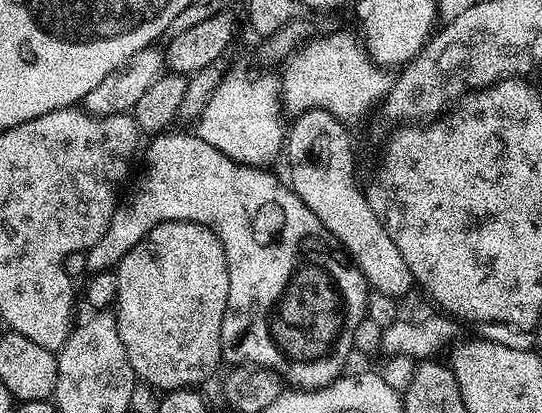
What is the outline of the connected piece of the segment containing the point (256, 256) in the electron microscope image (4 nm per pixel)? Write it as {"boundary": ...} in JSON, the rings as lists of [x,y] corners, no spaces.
{"boundary":[[[168,130],[154,137],[148,143],[151,145],[147,148],[147,165],[144,166],[143,173],[140,174],[139,181],[135,184],[135,189],[128,196],[126,193],[116,203],[113,218],[109,222],[109,226],[105,226],[105,234],[101,234],[101,238],[97,238],[97,242],[93,242],[93,246],[86,251],[87,272],[94,274],[118,269],[119,260],[125,258],[125,254],[129,254],[129,250],[133,250],[133,246],[137,246],[137,242],[141,242],[141,238],[145,238],[145,234],[149,234],[149,230],[153,230],[159,224],[164,224],[170,220],[188,220],[194,224],[204,224],[206,228],[212,228],[217,234],[217,238],[225,250],[225,258],[229,266],[229,298],[225,306],[225,318],[221,322],[223,360],[226,363],[229,362],[228,365],[231,366],[254,366],[256,369],[274,373],[280,381],[287,383],[288,380],[291,383],[288,385],[295,390],[314,390],[333,383],[344,375],[346,368],[343,367],[346,366],[347,359],[350,358],[351,352],[353,353],[355,348],[355,335],[367,314],[369,295],[367,279],[361,275],[358,268],[342,251],[332,247],[321,222],[317,222],[317,214],[313,214],[313,210],[309,210],[309,206],[305,206],[305,202],[301,202],[301,198],[297,198],[297,194],[290,186],[284,181],[282,184],[273,173],[267,172],[271,170],[263,166],[238,164],[233,158],[221,154],[221,150],[209,146],[209,142],[205,142],[198,134],[191,133],[190,136],[187,132],[175,131]]]}

